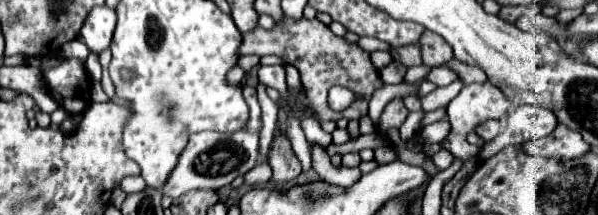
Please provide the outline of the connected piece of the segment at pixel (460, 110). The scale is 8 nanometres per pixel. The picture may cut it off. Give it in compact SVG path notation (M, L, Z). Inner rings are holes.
M475 83L475 85L467 85L461 89L461 93L453 99L453 103L447 105L447 117L451 123L451 131L447 135L447 139L443 139L441 147L451 151L455 157L459 157L461 161L467 161L469 157L475 157L479 153L479 149L475 145L467 143L467 135L471 131L475 131L481 123L489 121L489 119L501 119L505 117L513 107L513 101L509 97L503 95L503 91L499 91L499 87L487 83Z

